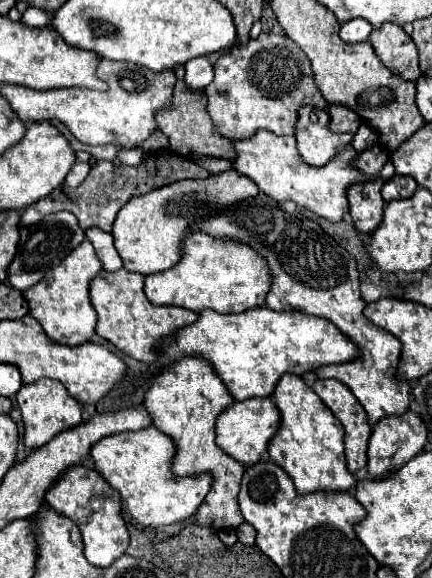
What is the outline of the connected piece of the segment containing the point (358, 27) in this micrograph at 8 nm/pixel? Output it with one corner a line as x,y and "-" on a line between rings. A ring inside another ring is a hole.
350,19
346,23
342,23
340,29
340,39
346,43
360,43
360,41
368,41
370,33
372,33
372,25
366,19

